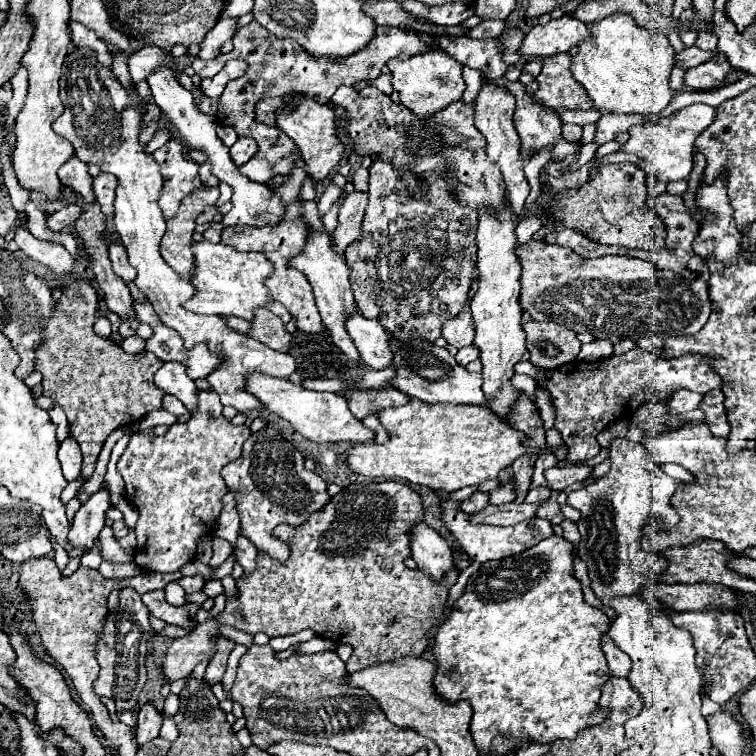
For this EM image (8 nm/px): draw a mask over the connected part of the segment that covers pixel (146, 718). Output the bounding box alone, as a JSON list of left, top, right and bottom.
[136,705,162,745]

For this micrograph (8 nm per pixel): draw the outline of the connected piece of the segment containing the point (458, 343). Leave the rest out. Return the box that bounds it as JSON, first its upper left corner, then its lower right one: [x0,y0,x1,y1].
[442,270,479,349]

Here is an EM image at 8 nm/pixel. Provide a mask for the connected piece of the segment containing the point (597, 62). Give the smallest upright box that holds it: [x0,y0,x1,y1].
[572,13,674,121]

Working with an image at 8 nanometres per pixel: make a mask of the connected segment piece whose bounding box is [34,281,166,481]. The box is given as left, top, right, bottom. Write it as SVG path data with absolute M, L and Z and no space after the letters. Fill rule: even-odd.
M72 281L58 293L54 311L42 329L38 347L34 349L34 369L42 373L42 395L52 397L64 409L70 423L70 437L76 439L82 449L84 481L92 477L94 463L106 437L114 429L132 425L150 411L162 409L162 397L166 395L154 383L154 373L160 369L162 361L148 351L130 355L118 343L98 337L92 329L98 317L96 289L86 281Z

